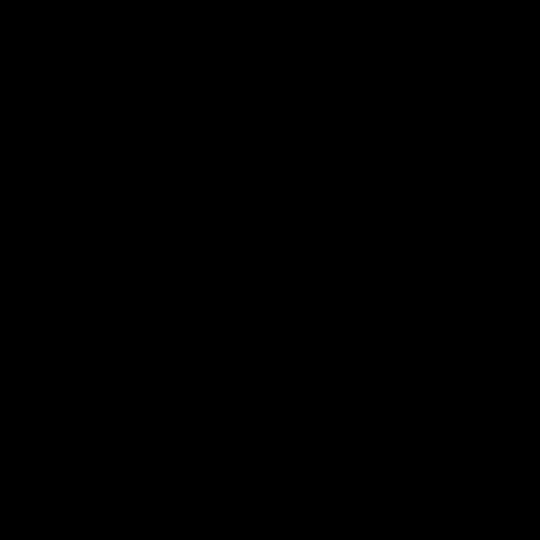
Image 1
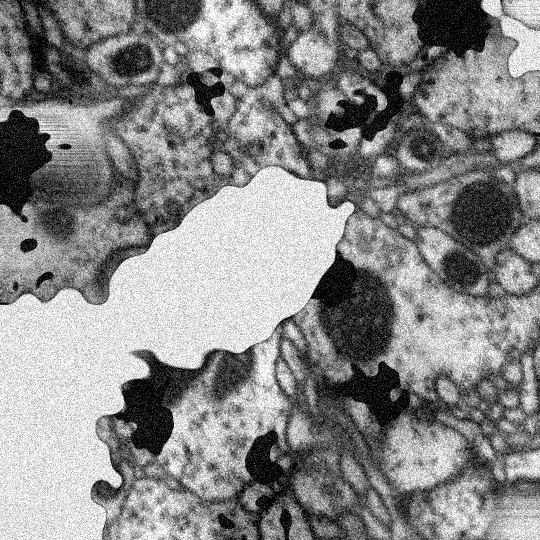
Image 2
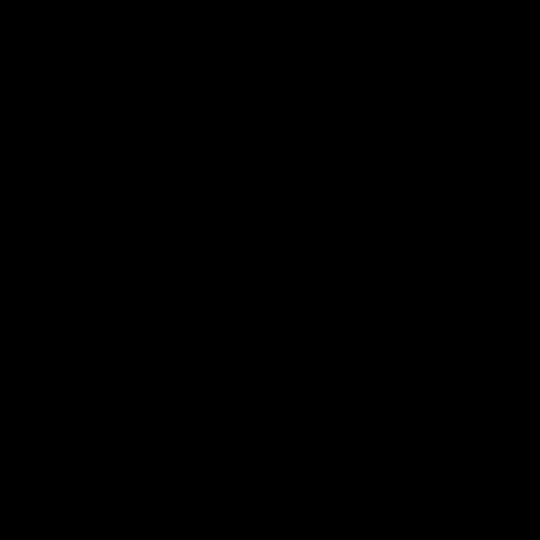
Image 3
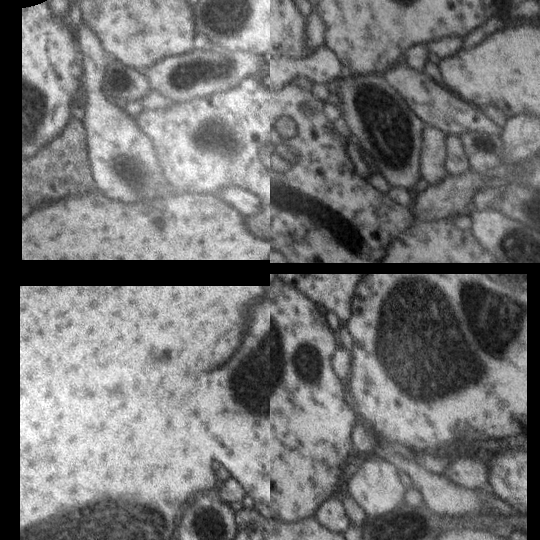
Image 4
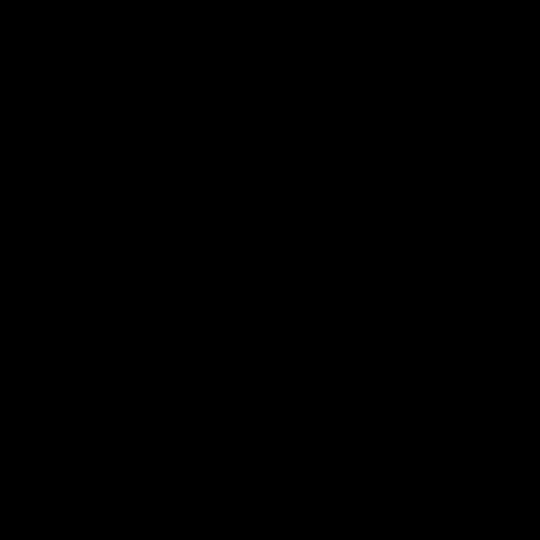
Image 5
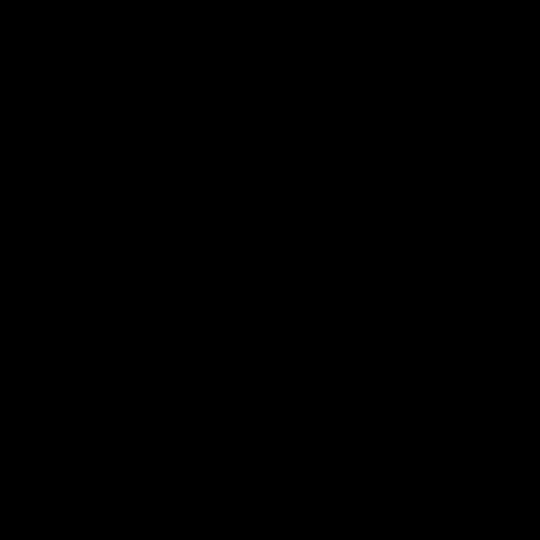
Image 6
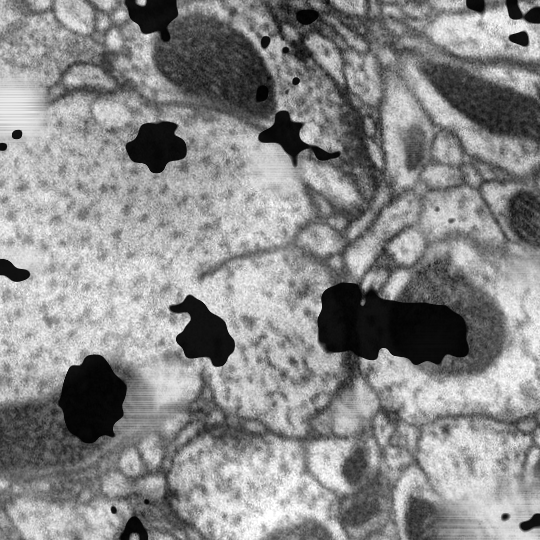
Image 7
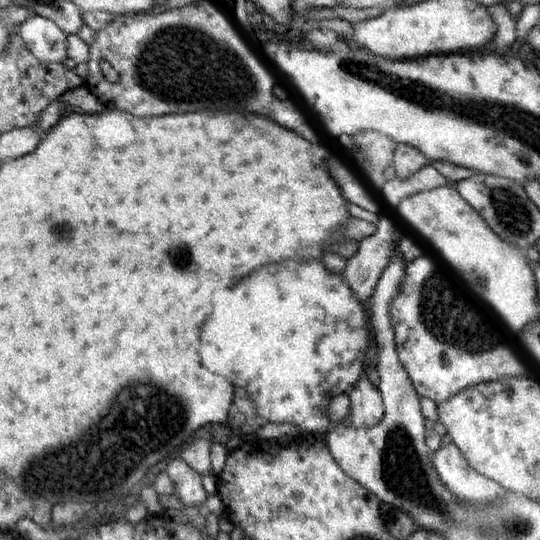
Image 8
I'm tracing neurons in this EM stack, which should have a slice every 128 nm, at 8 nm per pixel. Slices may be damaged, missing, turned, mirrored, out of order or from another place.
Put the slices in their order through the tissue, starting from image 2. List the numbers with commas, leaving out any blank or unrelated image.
2, 4, 7, 8

